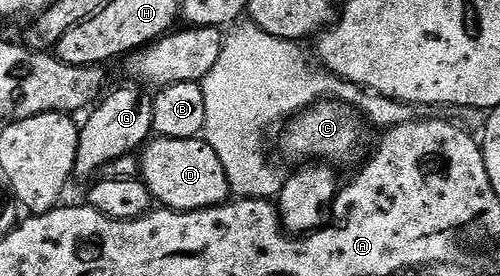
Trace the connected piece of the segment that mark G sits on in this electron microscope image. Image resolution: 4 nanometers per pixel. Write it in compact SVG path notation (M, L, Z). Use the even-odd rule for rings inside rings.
M142 86L139 87L117 88L111 96L108 94L106 98L90 112L92 115L89 116L87 120L82 120L79 129L77 161L75 162L76 176L94 176L101 169L101 165L109 165L121 157L132 154L132 152L142 148L144 144L152 138L152 96L150 94L146 95L146 93L142 91L144 88Z

